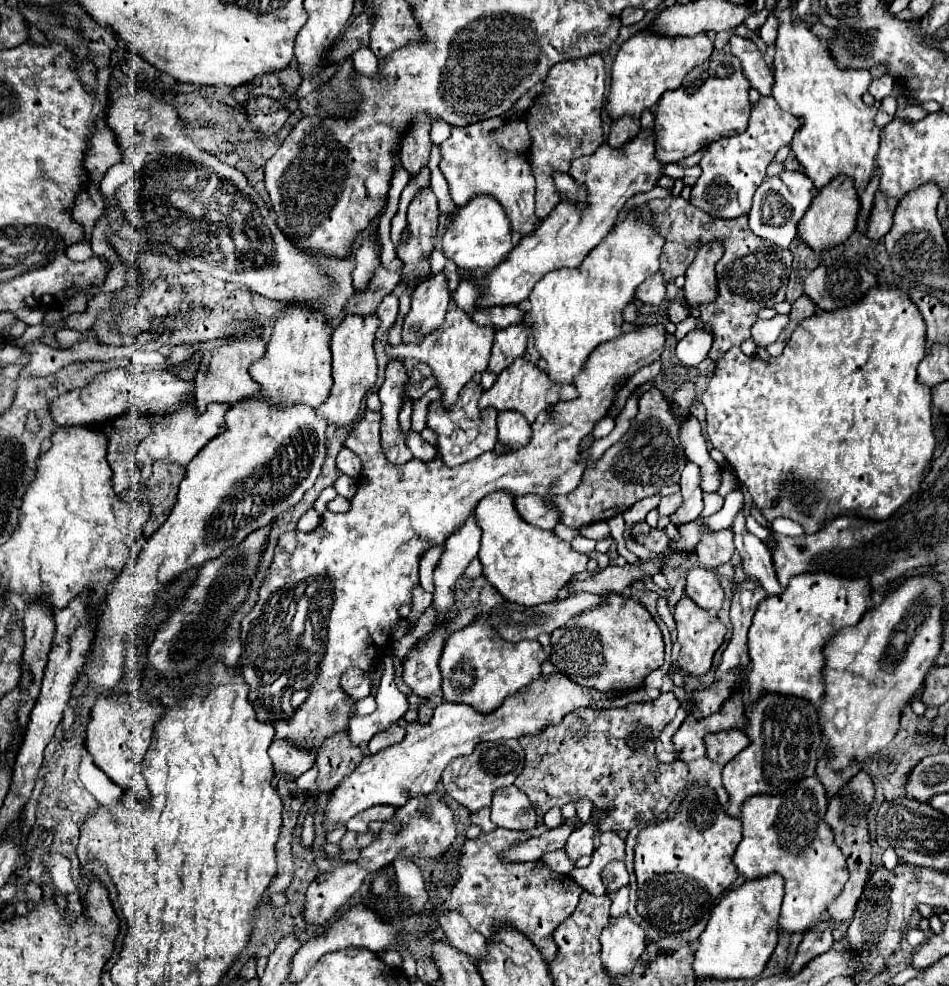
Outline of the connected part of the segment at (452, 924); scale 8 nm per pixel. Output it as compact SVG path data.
M444 910L438 916L438 924L444 930L448 942L458 948L460 952L468 954L472 960L478 960L486 954L486 938L472 930L472 926L458 914L458 910Z

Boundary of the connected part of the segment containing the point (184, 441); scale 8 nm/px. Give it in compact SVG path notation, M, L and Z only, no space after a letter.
M192 402L190 406L182 406L182 410L174 410L174 414L166 414L162 422L154 424L150 434L138 444L138 450L136 450L138 466L144 466L148 458L162 460L162 462L176 462L176 464L186 466L212 438L216 438L218 434L222 434L222 430L226 430L224 414L228 412L228 408L230 406L214 404L214 406L208 406L206 412L194 414L194 402Z

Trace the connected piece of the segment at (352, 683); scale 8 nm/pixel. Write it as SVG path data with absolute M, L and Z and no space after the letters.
M348 670L342 676L342 690L346 690L355 702L366 698L370 694L370 678L364 670Z

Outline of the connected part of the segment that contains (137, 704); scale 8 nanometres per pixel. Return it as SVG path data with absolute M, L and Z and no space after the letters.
M98 694L90 712L90 722L86 728L86 750L90 752L94 764L120 788L128 788L138 800L148 800L148 788L144 778L126 760L140 762L150 746L150 734L156 720L162 714L160 704L150 704L138 698L138 694Z

